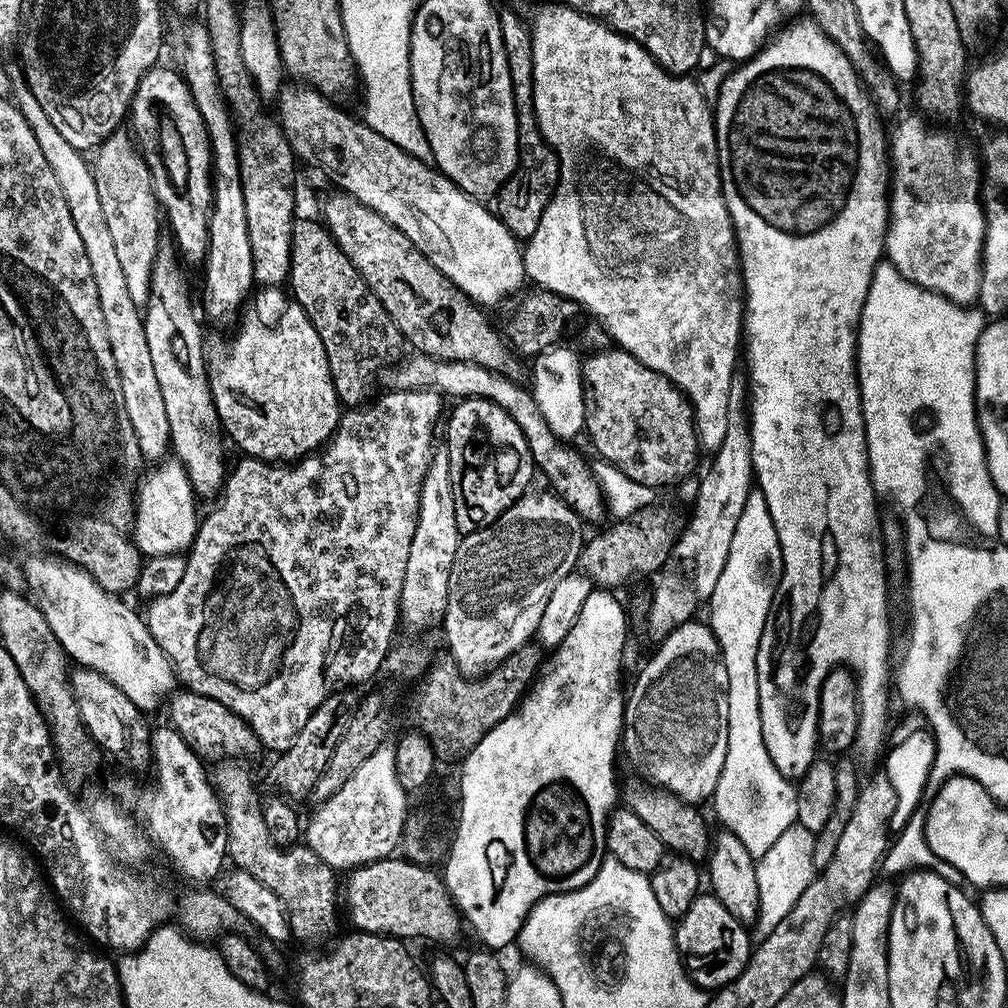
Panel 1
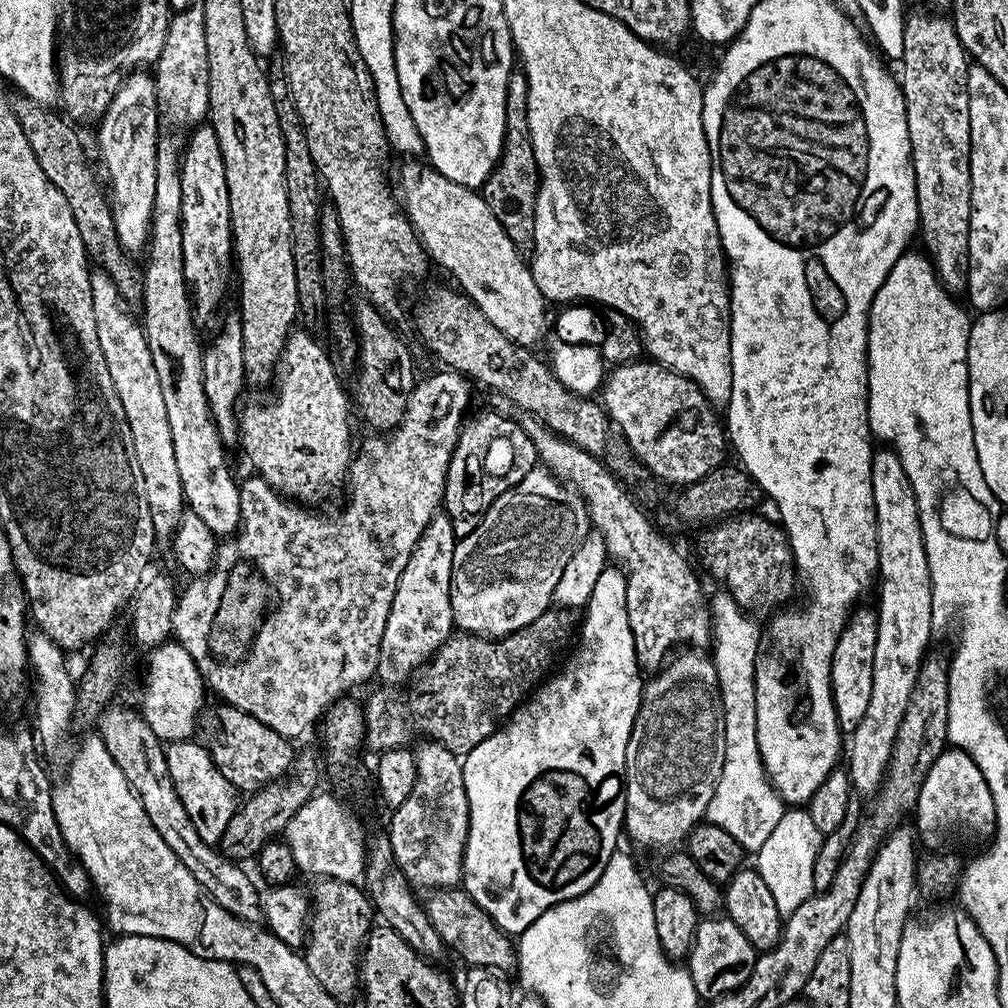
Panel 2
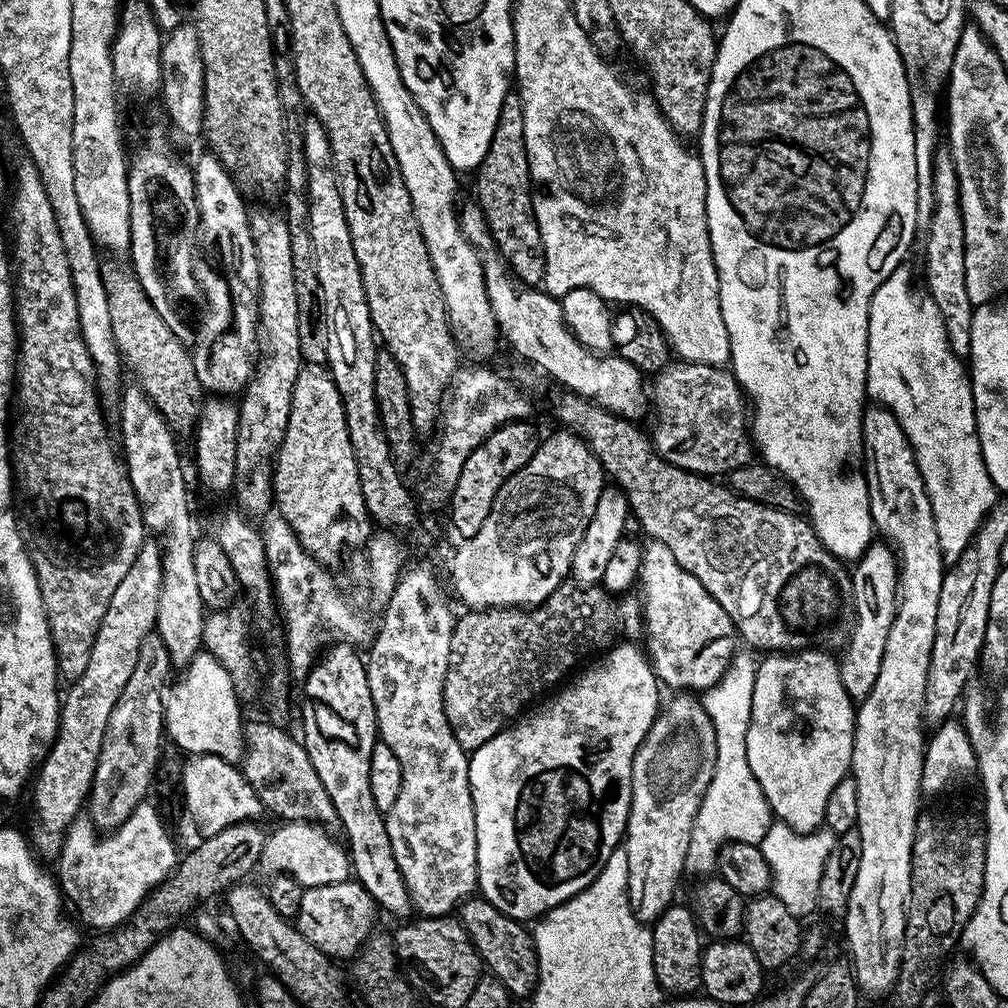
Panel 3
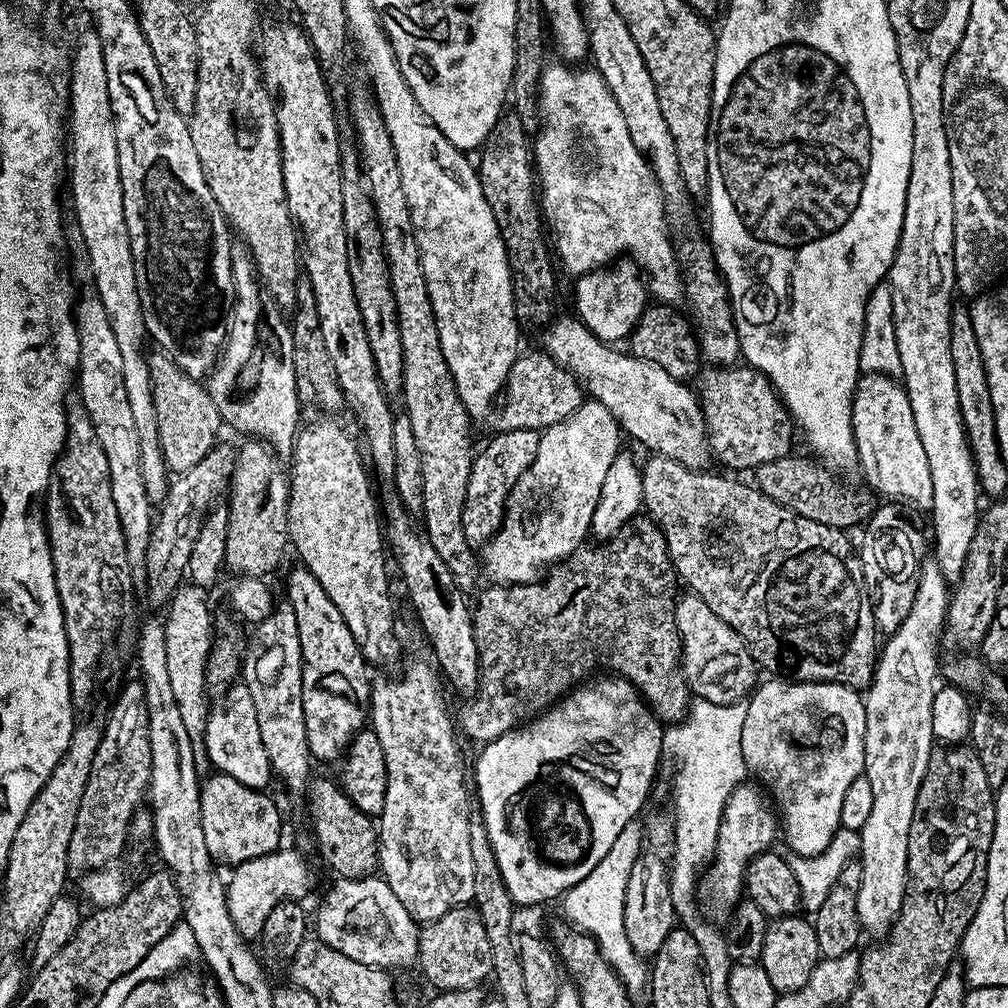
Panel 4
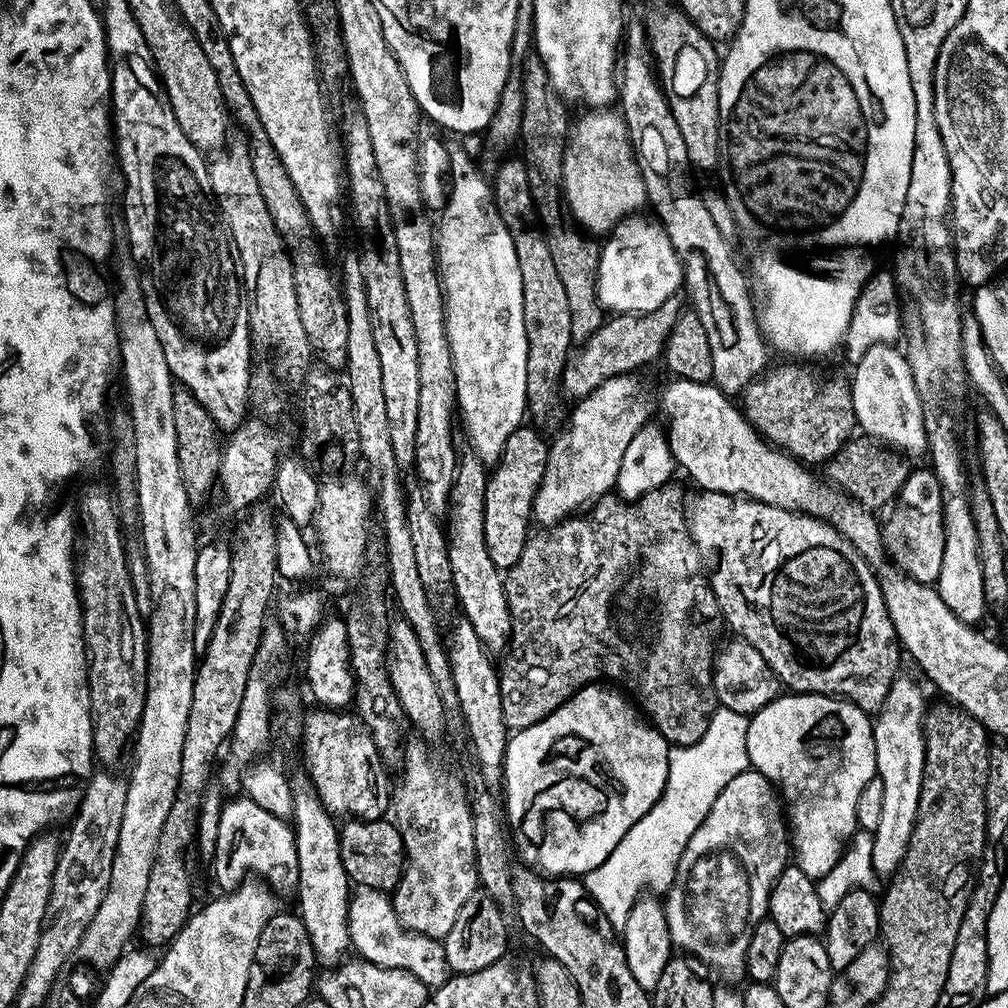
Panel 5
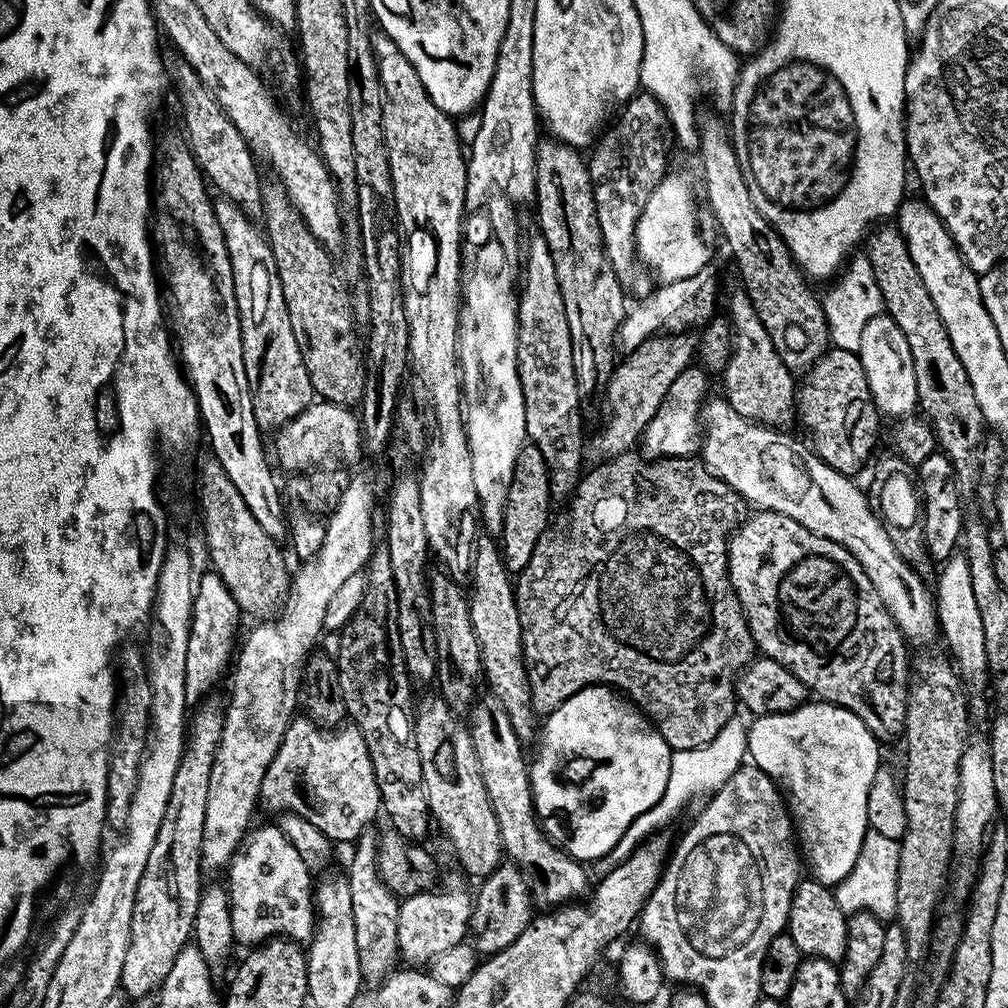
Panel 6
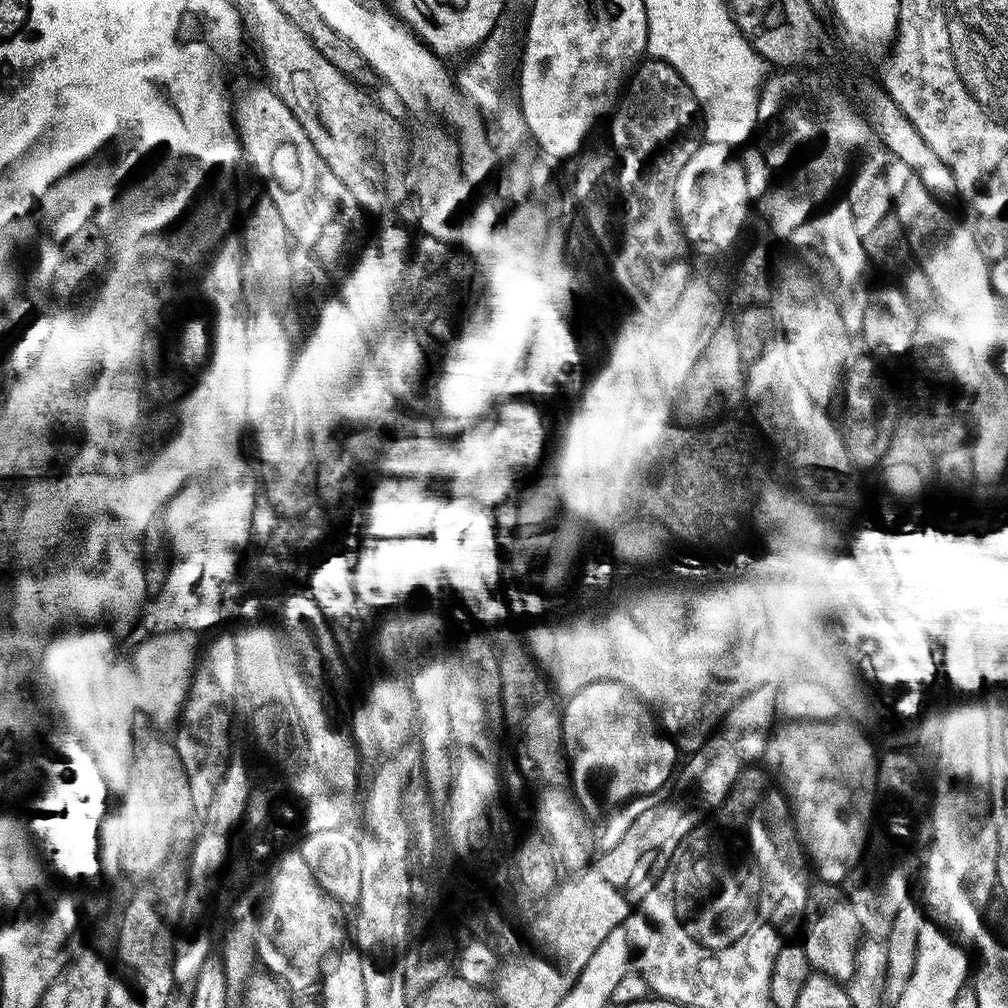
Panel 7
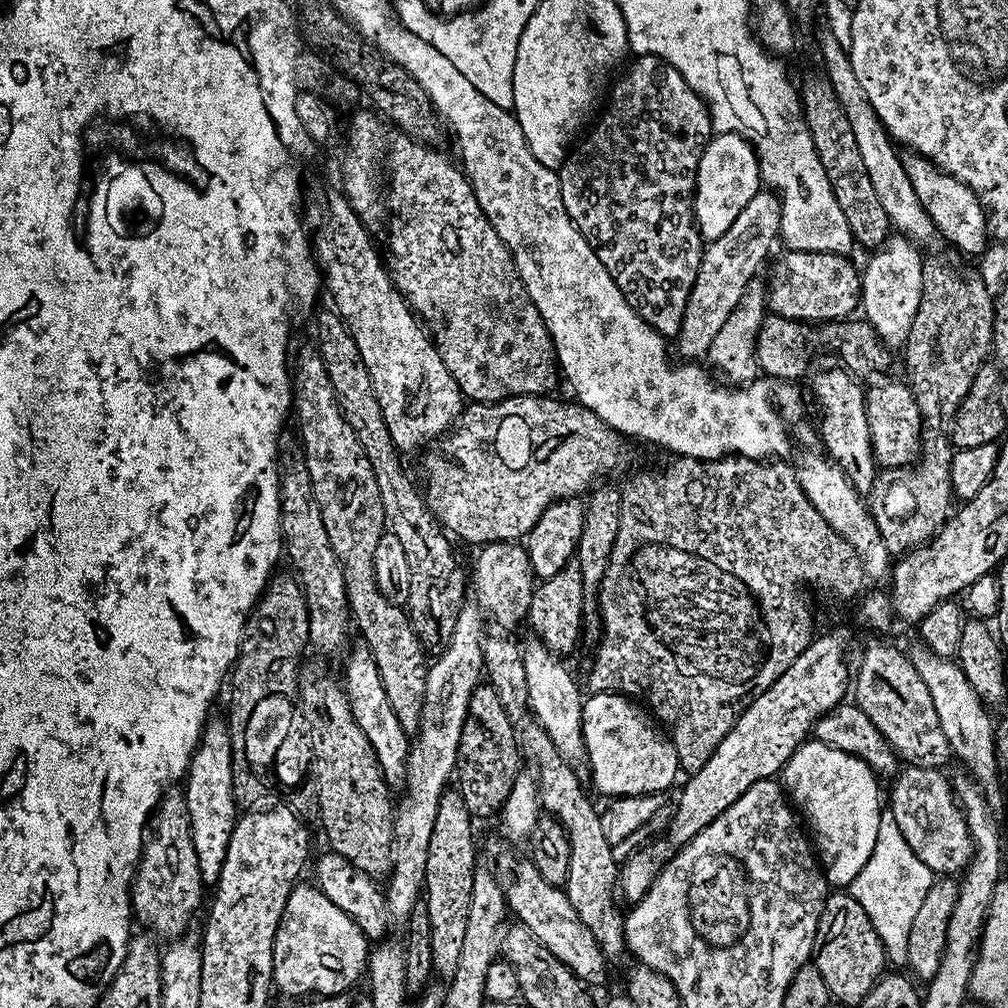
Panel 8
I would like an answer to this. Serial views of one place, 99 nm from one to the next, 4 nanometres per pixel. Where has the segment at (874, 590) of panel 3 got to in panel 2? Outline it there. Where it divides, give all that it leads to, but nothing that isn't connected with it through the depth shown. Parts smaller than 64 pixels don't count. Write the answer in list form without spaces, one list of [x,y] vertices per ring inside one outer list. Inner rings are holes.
[[[860,606],[853,611],[844,625],[842,634],[834,646],[832,665],[830,666],[830,686],[832,687],[832,701],[838,718],[838,726],[841,733],[850,734],[862,722],[866,710],[870,706],[870,690],[874,690],[874,646],[876,645],[876,617],[877,613],[872,612],[865,606]]]

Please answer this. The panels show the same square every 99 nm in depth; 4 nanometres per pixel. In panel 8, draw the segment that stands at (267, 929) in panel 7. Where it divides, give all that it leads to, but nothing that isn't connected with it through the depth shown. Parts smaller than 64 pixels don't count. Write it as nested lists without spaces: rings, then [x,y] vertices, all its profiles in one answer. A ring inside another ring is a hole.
[[[297,883],[289,900],[286,902],[284,913],[273,944],[273,974],[272,983],[281,988],[288,996],[307,997],[307,992],[314,992],[317,997],[347,993],[356,979],[365,975],[368,966],[370,941],[364,936],[358,925],[321,892],[315,883]]]

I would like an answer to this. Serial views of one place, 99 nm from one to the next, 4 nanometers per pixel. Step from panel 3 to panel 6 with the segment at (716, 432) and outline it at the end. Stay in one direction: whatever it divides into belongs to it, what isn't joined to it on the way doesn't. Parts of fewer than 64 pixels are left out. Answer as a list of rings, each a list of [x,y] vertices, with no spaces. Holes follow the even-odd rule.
[[[835,346],[807,369],[808,376],[798,388],[795,411],[798,420],[808,431],[807,439],[816,455],[822,457],[831,468],[843,476],[855,477],[856,471],[868,460],[868,455],[876,448],[876,435],[880,432],[881,413],[872,401],[866,382],[866,372],[862,370],[859,355]]]

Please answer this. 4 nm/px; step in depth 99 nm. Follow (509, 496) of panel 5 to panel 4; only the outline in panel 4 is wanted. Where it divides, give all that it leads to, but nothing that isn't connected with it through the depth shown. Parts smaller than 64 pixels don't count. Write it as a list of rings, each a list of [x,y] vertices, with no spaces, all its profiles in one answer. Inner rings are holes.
[[[500,430],[497,433],[481,452],[479,449],[475,453],[470,482],[466,488],[462,528],[466,530],[466,542],[470,542],[474,550],[483,549],[500,529],[504,520],[504,507],[508,505],[508,495],[534,462],[540,445],[540,432],[534,430]]]

